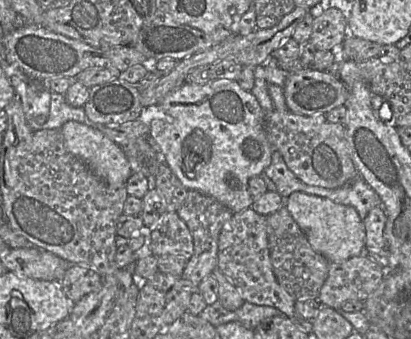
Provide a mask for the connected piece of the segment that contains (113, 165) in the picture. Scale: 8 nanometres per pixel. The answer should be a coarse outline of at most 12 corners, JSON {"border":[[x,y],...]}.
{"border":[[76,121],[60,129],[69,152],[113,188],[132,170],[123,149]]}

